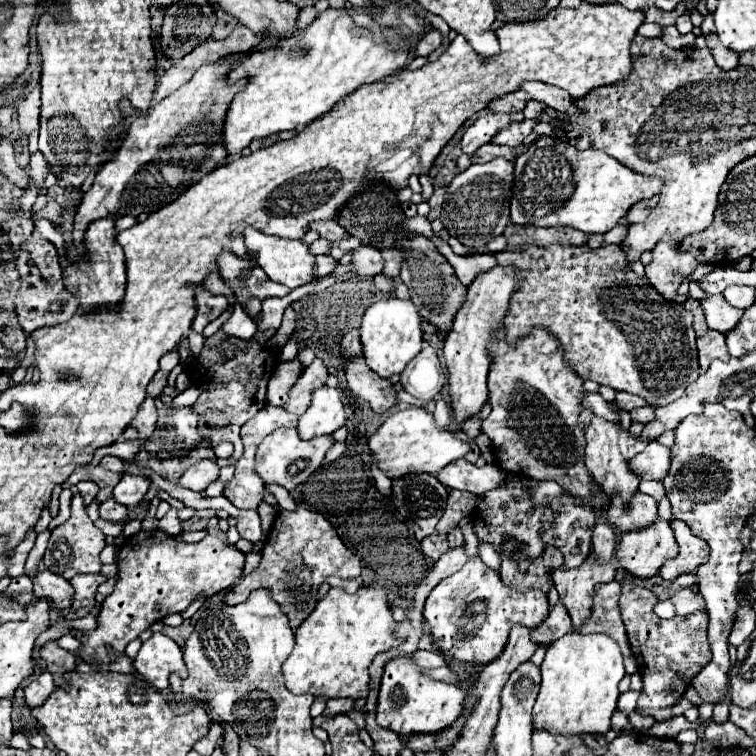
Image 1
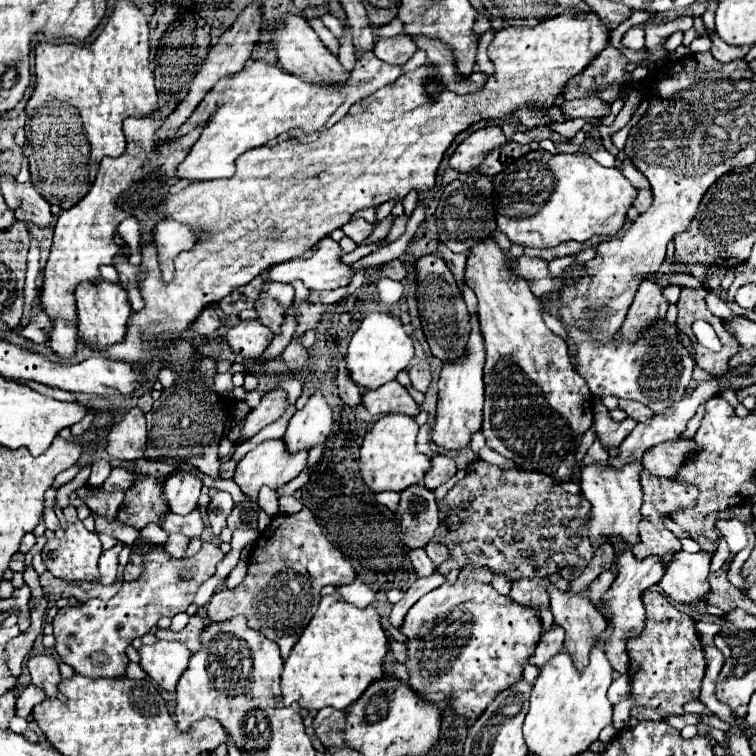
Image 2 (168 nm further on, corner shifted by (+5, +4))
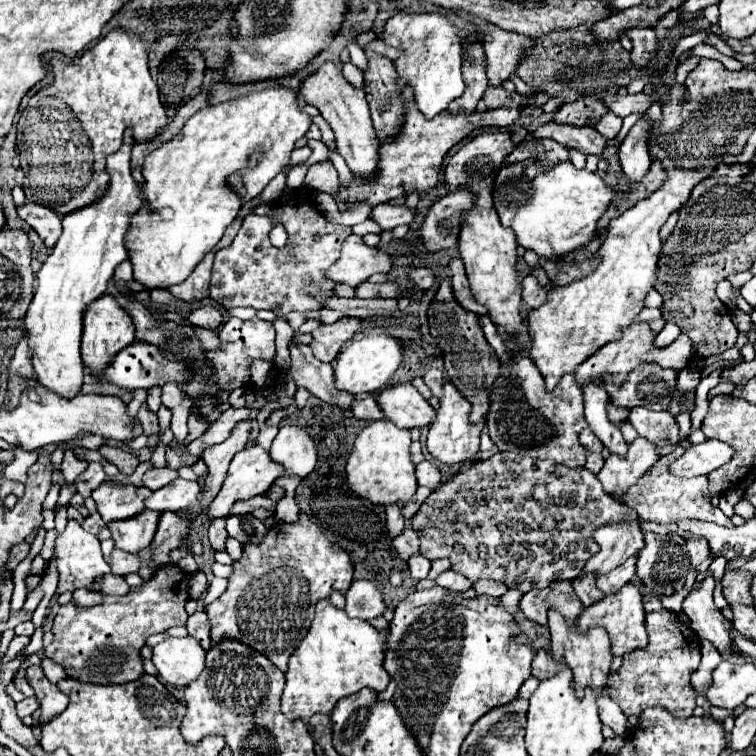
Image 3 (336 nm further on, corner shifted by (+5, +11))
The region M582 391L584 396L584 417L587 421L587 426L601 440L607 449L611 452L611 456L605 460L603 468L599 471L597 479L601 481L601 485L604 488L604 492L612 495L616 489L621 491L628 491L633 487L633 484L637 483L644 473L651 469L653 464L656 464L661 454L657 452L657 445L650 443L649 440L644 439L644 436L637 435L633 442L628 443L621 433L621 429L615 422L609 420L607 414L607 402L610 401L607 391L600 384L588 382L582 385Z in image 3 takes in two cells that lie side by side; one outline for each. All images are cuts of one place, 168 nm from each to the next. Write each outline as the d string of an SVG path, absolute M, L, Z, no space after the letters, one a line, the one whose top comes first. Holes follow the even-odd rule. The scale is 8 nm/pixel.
M588 382L582 385L584 396L584 417L587 426L614 455L625 457L628 442L615 422L609 420L607 402L610 401L607 391L600 384Z
M637 435L633 442L628 443L625 457L611 453L599 474L596 474L604 492L612 495L616 489L628 491L632 488L661 457L657 447L656 444L644 439L644 436Z

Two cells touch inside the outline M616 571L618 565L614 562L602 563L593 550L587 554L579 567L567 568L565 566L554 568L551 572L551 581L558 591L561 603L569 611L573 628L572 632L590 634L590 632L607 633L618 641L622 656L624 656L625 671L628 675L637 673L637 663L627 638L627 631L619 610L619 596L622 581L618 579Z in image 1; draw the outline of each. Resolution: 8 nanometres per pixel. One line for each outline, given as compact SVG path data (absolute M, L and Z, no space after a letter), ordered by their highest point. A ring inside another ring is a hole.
M593 550L587 554L579 567L554 568L551 581L558 591L561 603L569 611L573 628L578 628L590 616L596 584L618 579L618 565L614 562L602 563Z
M620 579L596 584L590 616L587 616L578 628L572 628L572 632L580 634L597 632L611 635L620 645L626 673L632 675L637 673L637 663L633 657L619 610L621 584Z

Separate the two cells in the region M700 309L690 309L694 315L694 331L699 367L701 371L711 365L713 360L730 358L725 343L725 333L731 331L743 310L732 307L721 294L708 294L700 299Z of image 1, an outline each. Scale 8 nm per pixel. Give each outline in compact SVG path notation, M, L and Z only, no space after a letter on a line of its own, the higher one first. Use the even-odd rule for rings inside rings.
M708 294L699 302L706 326L722 334L731 331L742 317L743 310L732 307L721 294Z
M690 309L690 311L694 315L694 331L696 331L695 338L701 371L711 365L713 360L728 360L730 354L727 351L725 334L709 329L703 318L703 311L700 309Z

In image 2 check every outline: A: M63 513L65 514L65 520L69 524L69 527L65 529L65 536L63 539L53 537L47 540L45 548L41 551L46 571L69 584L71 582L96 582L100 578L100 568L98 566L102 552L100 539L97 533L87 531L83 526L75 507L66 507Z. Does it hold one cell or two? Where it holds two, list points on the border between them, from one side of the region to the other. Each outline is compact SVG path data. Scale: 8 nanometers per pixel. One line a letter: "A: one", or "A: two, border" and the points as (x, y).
A: one

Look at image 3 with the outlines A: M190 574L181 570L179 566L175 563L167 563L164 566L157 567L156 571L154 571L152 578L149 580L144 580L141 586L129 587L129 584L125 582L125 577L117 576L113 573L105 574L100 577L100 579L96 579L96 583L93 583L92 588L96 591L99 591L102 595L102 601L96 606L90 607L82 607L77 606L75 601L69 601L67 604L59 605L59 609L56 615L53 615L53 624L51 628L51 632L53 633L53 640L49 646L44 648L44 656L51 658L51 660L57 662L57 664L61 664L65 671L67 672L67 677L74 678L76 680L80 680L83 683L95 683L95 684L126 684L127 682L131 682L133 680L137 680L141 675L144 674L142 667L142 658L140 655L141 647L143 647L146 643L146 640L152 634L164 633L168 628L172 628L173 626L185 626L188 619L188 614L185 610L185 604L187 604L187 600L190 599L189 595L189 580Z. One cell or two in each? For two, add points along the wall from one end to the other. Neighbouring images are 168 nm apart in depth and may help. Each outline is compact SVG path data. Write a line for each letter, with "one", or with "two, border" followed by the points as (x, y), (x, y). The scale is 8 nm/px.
A: two, border (130, 589), (120, 596), (112, 594), (102, 595)

